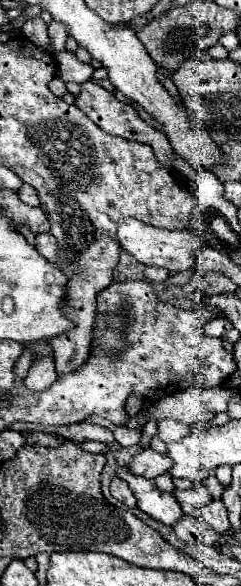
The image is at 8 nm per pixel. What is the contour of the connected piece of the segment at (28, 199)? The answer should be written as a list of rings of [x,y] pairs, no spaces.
[[[24,184],[24,186],[18,190],[18,196],[20,196],[26,204],[30,204],[30,206],[40,206],[36,190],[34,190],[32,186],[28,186],[28,184]]]

